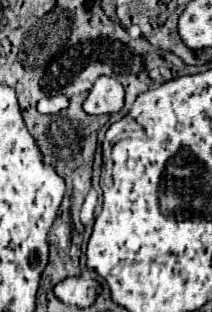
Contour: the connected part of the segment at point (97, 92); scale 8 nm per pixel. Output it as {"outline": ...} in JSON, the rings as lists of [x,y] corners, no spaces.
{"outline":[[[99,76],[83,102],[87,114],[115,114],[123,108],[123,86],[109,76]]]}

